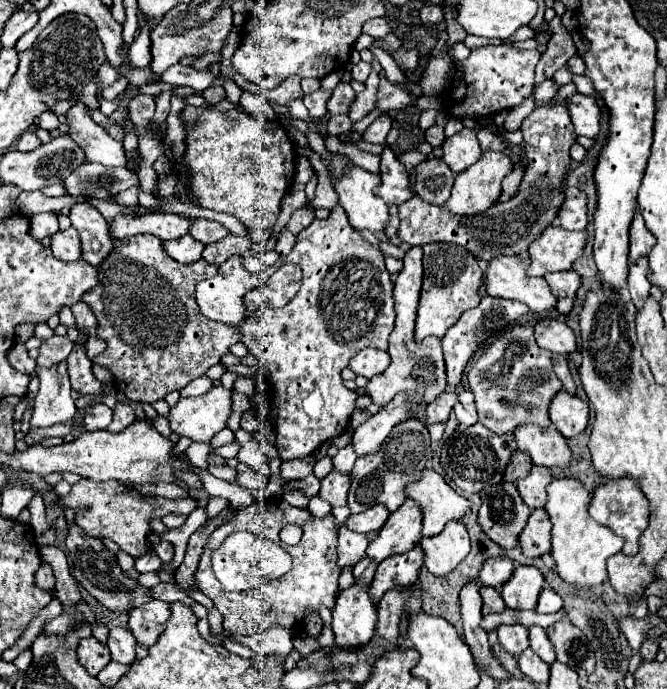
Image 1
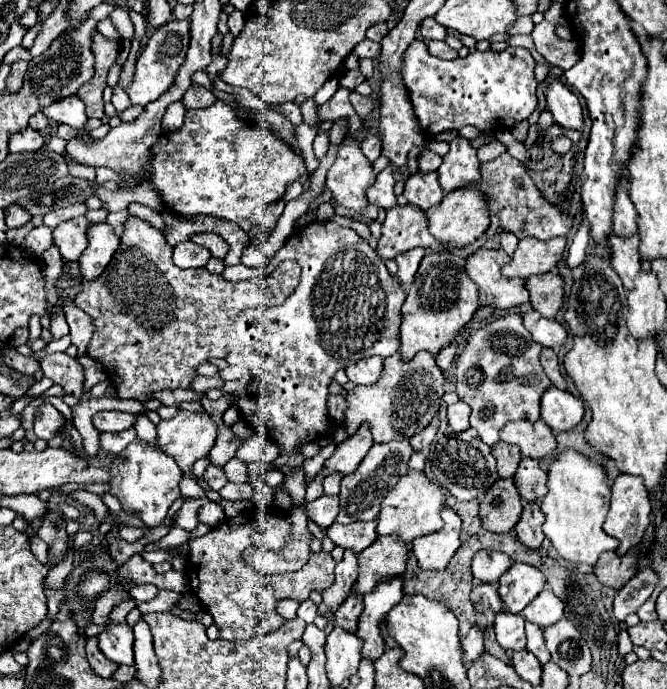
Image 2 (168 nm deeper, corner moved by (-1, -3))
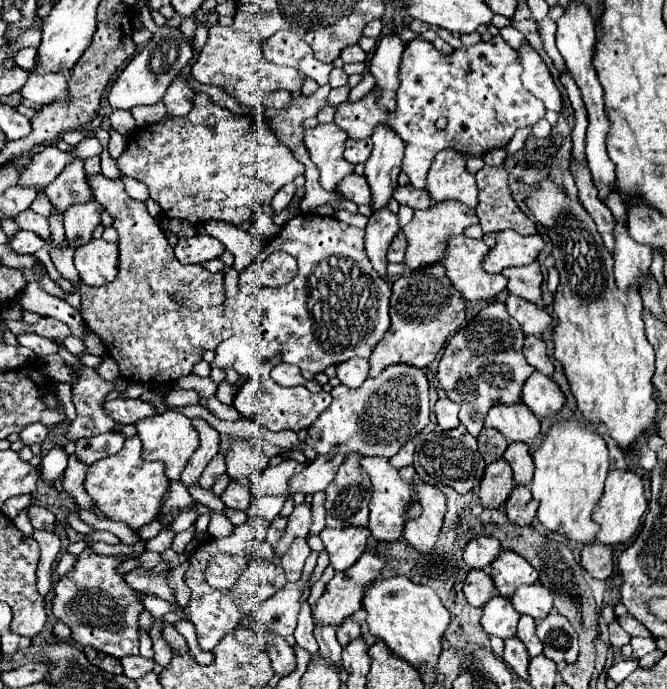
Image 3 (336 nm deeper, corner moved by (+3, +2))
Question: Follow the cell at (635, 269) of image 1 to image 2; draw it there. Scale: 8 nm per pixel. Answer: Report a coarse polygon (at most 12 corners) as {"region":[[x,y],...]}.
{"region":[[611,237],[613,269],[627,291],[641,273],[639,237]]}

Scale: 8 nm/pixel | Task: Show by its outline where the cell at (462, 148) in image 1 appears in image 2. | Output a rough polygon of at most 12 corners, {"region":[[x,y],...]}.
{"region":[[457,135],[443,155],[445,193],[481,179],[477,149]]}

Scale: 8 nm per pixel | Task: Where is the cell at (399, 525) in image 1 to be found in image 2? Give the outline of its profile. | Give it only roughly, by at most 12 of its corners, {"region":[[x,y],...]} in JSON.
{"region":[[379,535],[359,553],[353,589],[373,591],[383,577],[403,575],[409,547]]}

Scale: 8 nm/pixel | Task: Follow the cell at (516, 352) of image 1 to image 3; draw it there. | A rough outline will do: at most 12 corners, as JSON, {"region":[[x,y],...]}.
{"region":[[493,302],[447,342],[437,378],[469,434],[535,372]]}

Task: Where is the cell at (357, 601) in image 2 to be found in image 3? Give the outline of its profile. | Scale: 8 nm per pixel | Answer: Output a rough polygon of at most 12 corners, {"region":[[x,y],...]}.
{"region":[[351,618],[337,628],[337,640],[345,648],[361,636],[361,626]]}

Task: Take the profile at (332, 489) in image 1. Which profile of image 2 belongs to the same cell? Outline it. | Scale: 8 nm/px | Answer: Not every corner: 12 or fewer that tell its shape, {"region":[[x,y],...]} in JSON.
{"region":[[339,495],[307,503],[307,515],[319,525],[335,523]]}

